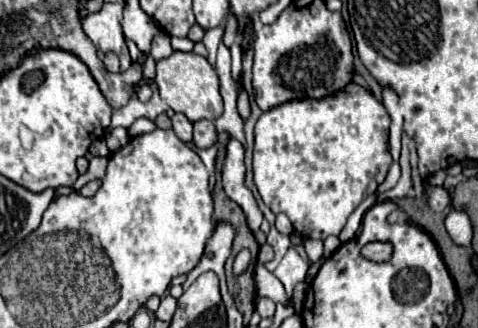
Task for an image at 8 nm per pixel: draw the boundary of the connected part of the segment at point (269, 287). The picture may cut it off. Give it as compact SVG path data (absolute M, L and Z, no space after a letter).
M256 263L254 269L254 281L258 287L258 295L260 297L268 297L274 303L284 301L286 293L284 293L284 285L276 279L276 276L268 271L264 265Z

